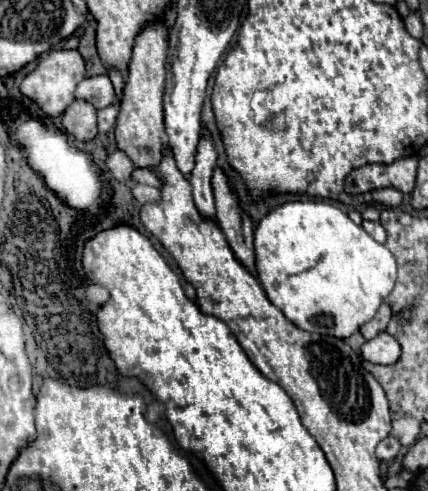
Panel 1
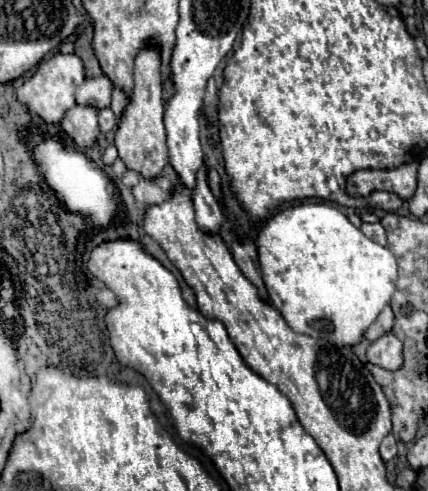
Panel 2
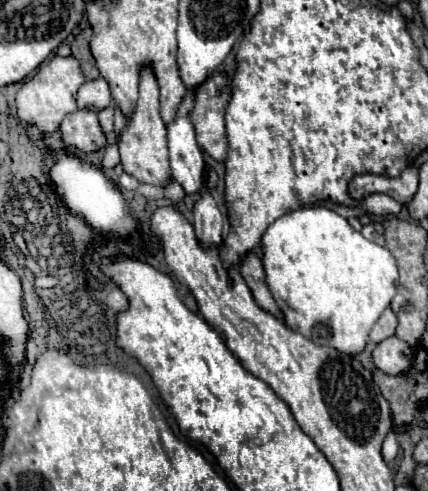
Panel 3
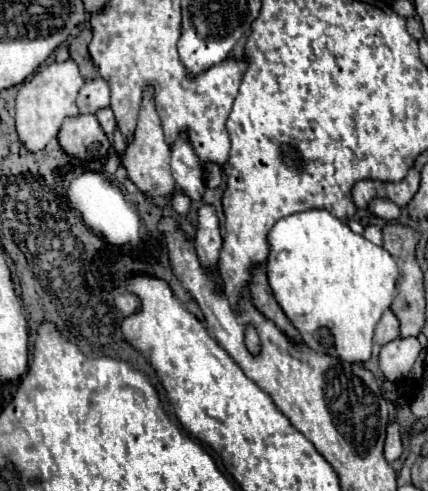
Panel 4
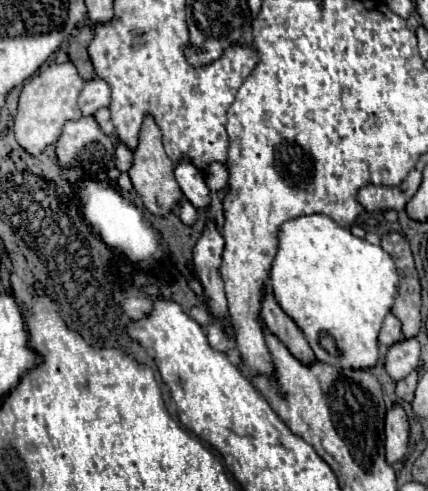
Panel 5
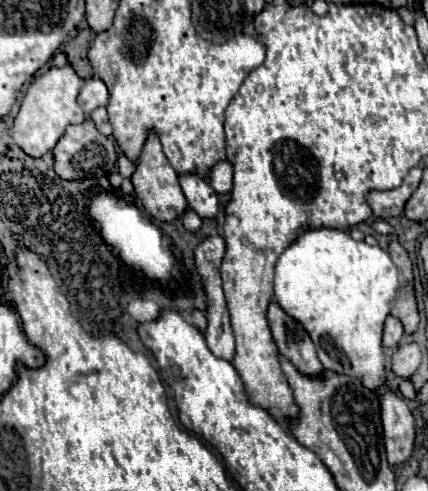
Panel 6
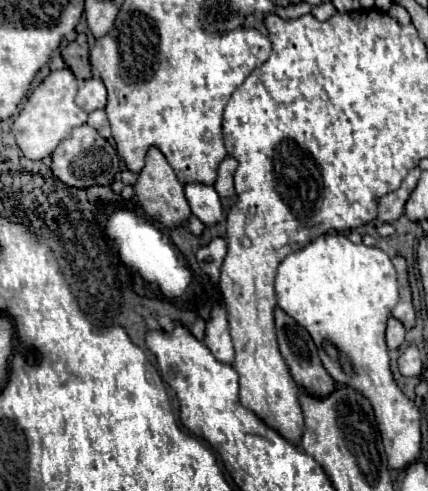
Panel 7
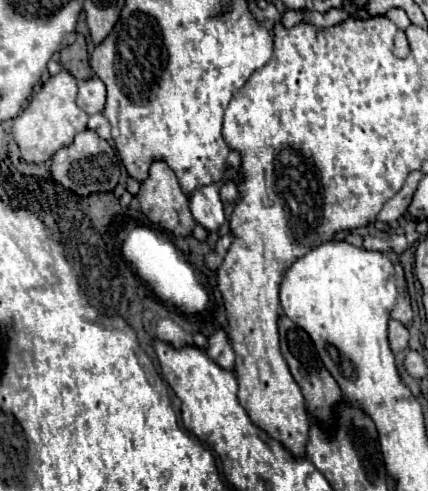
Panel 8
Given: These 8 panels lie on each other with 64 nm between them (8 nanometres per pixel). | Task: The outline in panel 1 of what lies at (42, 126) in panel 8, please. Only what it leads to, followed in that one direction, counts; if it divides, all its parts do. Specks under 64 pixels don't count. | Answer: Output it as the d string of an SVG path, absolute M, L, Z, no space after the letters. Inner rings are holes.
M50 50L38 62L38 66L22 80L20 92L24 96L32 98L42 108L44 114L54 118L54 116L60 116L72 104L74 90L84 76L86 76L84 74L84 58L78 50Z

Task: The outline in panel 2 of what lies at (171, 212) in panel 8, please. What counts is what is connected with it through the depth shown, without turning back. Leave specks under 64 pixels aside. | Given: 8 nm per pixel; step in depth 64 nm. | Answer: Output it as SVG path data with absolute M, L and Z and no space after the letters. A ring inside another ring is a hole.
M144 46L134 58L134 88L120 118L116 130L118 156L126 162L128 170L138 172L142 178L150 180L162 172L168 164L168 146L164 132L164 100L162 100L162 72L160 72L160 48Z

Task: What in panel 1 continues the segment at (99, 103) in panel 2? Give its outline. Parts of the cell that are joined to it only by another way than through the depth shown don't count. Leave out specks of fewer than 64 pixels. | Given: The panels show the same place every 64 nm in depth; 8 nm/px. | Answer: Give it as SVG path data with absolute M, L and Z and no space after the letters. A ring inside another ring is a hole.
M108 74L84 78L76 86L74 96L90 102L94 108L106 108L106 106L114 104L114 100L116 100L116 92L114 92L114 86L112 86Z

